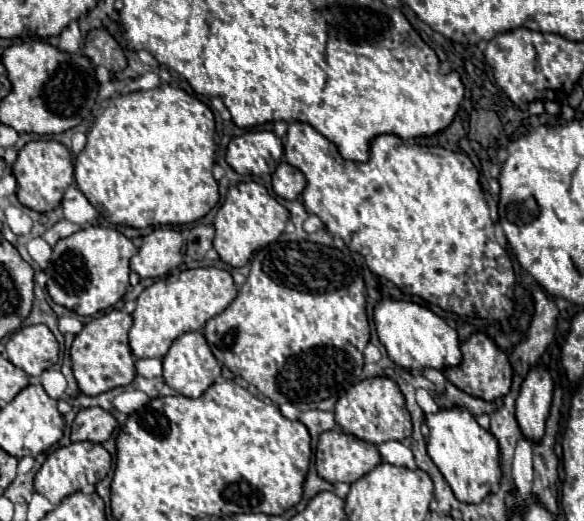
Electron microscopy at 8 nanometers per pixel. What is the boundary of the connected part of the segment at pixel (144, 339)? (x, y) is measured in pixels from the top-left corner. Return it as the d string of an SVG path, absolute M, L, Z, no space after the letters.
M195 268L173 272L141 292L133 312L133 326L129 330L129 344L137 358L163 358L173 340L185 332L195 332L205 322L221 314L237 296L237 286L227 270Z

